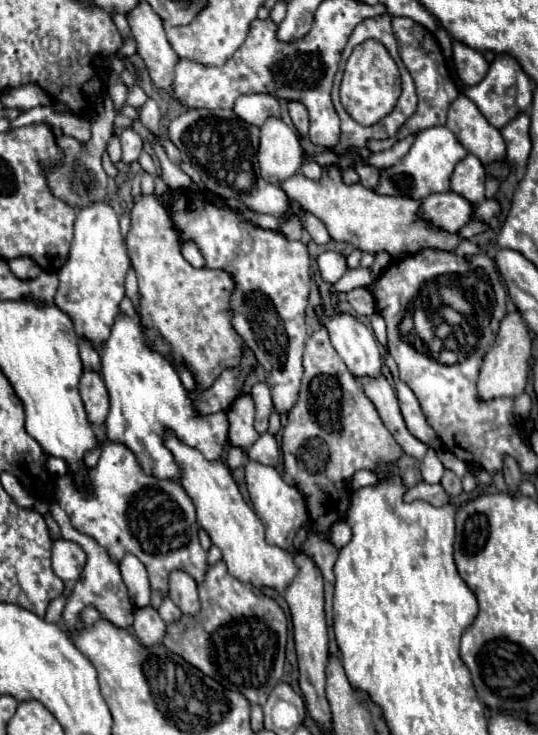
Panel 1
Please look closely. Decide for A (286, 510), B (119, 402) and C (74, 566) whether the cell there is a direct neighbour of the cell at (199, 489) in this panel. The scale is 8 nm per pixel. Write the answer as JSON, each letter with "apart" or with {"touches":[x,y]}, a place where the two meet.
{"A":{"touches":[263,529]},"B":{"touches":[186,445]},"C":"apart"}

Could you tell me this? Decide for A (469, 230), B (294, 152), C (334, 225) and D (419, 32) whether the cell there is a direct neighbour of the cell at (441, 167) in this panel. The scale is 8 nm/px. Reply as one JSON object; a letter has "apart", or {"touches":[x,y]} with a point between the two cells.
{"A":"apart","B":"apart","C":{"touches":[397,195]},"D":{"touches":[430,127]}}

